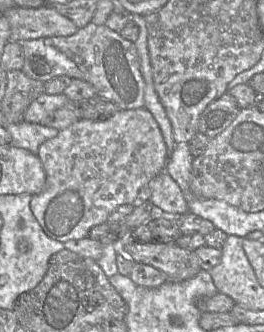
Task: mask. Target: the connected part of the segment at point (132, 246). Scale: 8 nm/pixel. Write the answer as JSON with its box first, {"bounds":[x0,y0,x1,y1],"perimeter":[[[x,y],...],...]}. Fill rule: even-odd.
{"bounds":[119,241,202,281],"perimeter":[[[133,241],[119,253],[126,254],[134,262],[159,269],[166,274],[167,281],[190,279],[202,269],[196,253],[179,247],[176,242],[154,244]]]}

